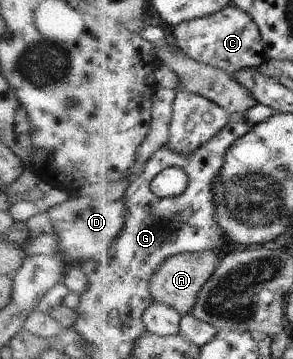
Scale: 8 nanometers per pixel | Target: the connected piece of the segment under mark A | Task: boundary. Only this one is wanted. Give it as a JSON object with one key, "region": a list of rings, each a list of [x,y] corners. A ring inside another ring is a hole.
{"region":[[[208,249],[204,253],[182,253],[170,257],[170,260],[166,261],[152,277],[153,296],[157,301],[168,303],[168,305],[178,309],[184,316],[188,316],[194,311],[204,285],[213,279],[222,258],[222,252],[212,249]]]}

